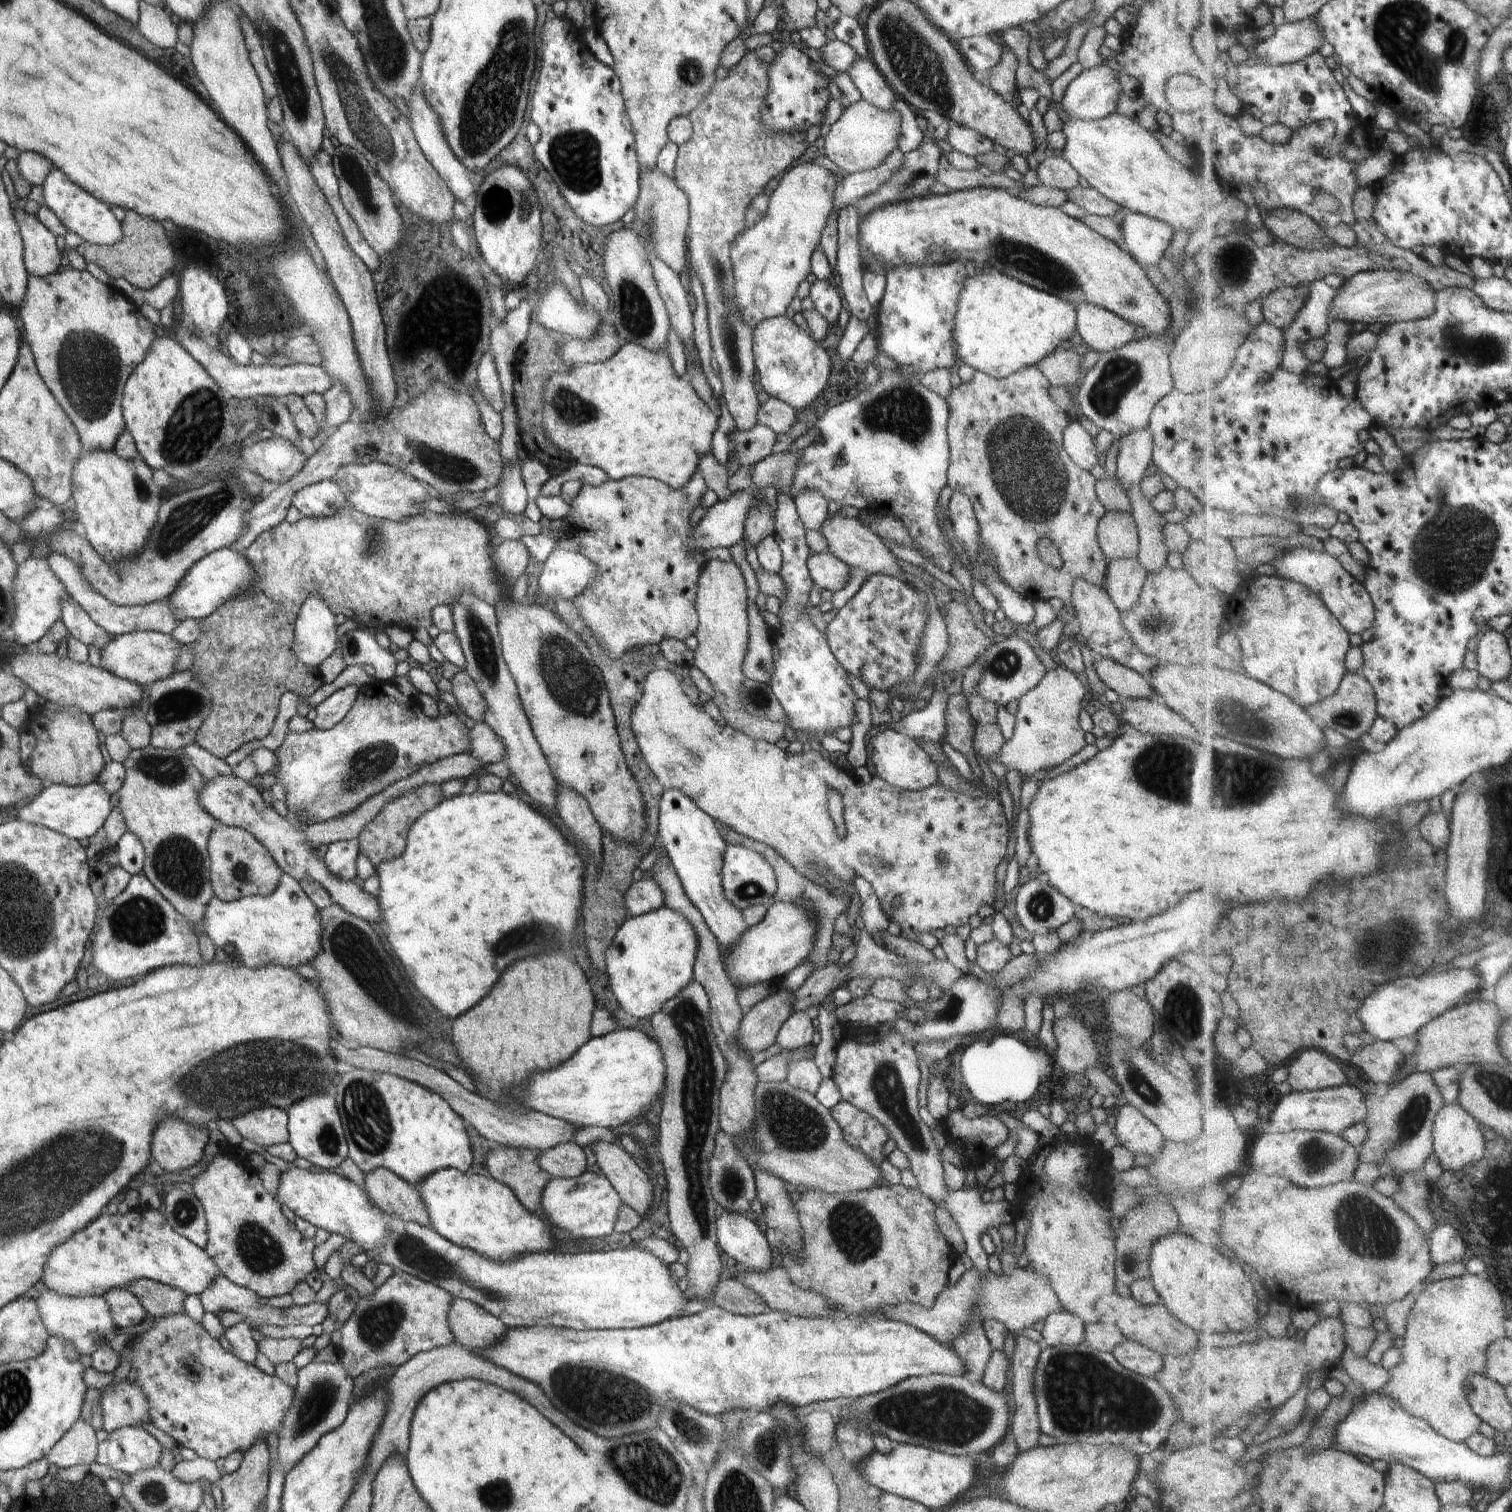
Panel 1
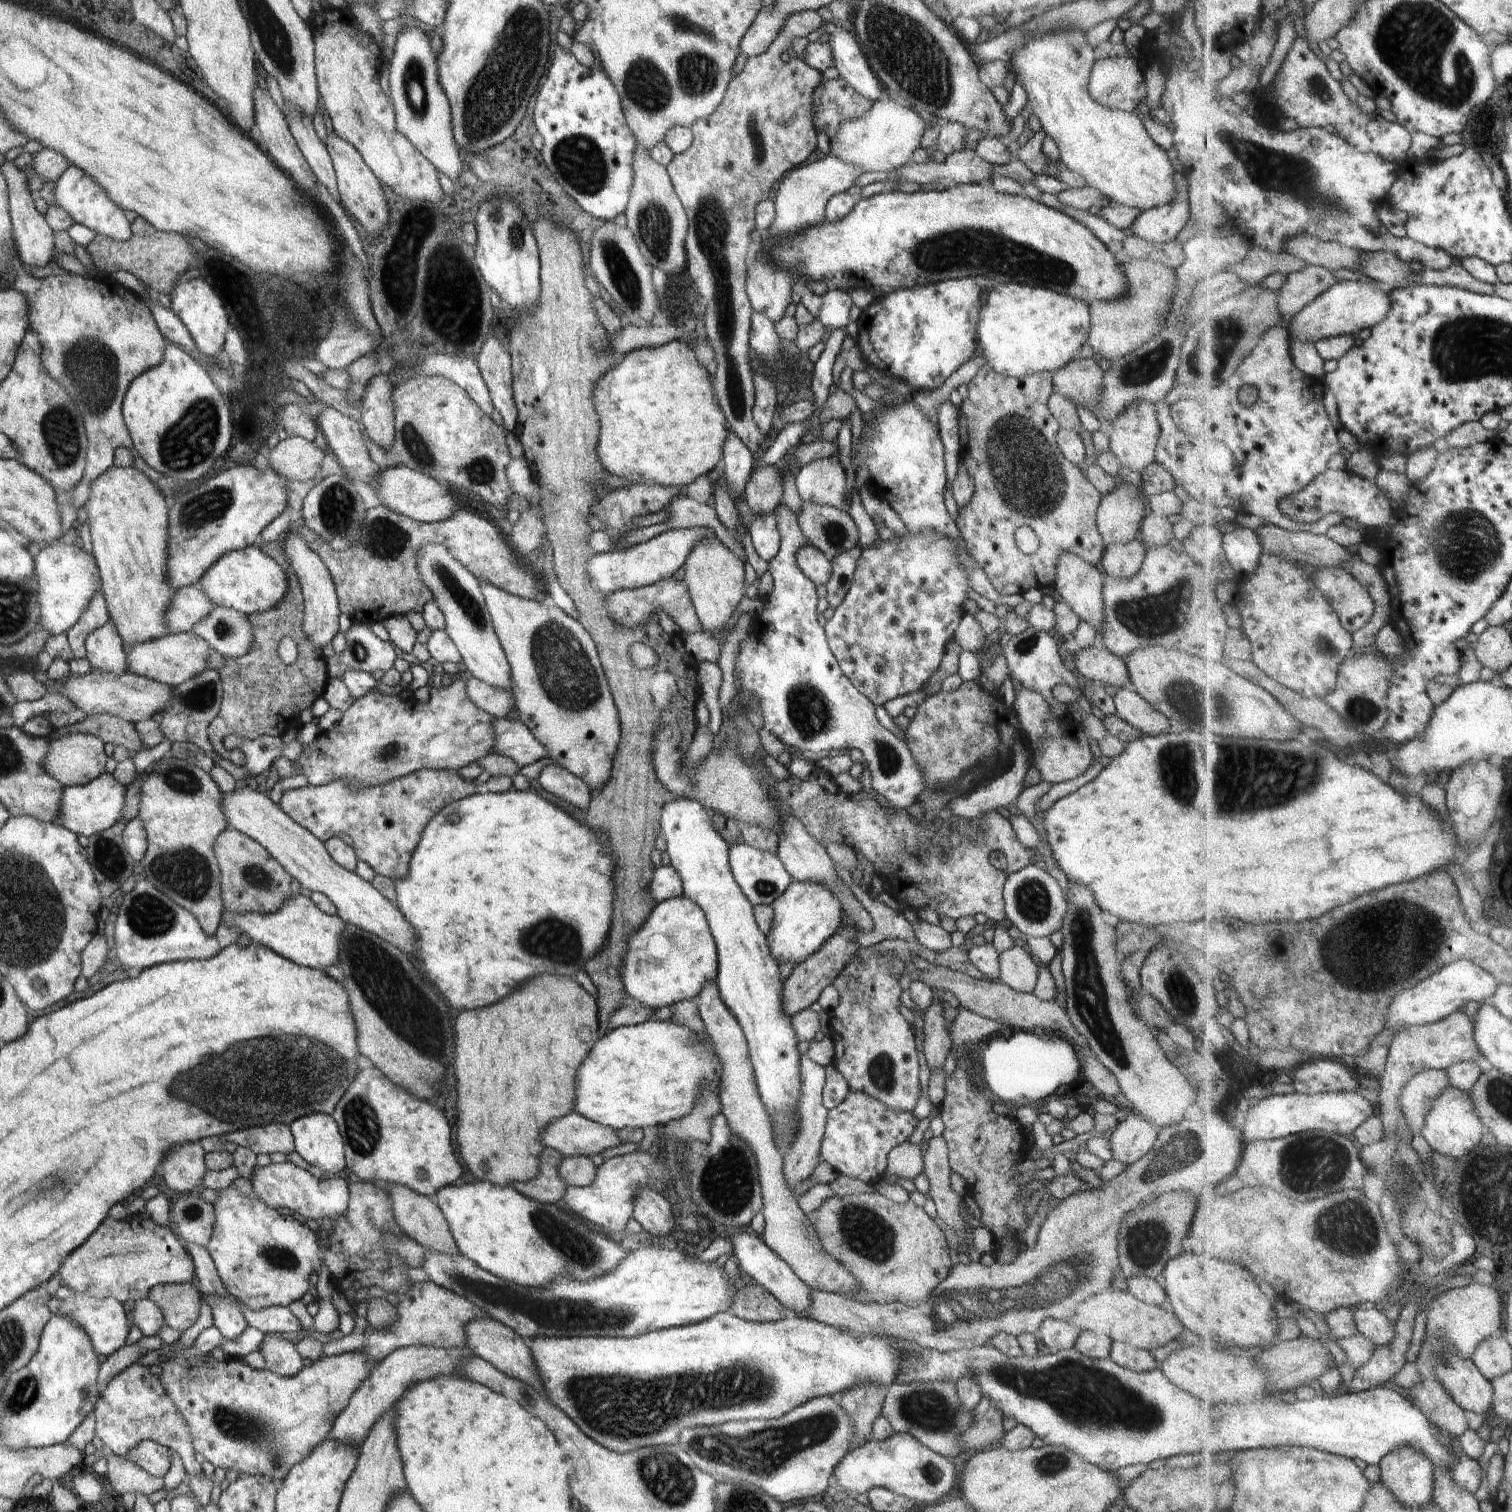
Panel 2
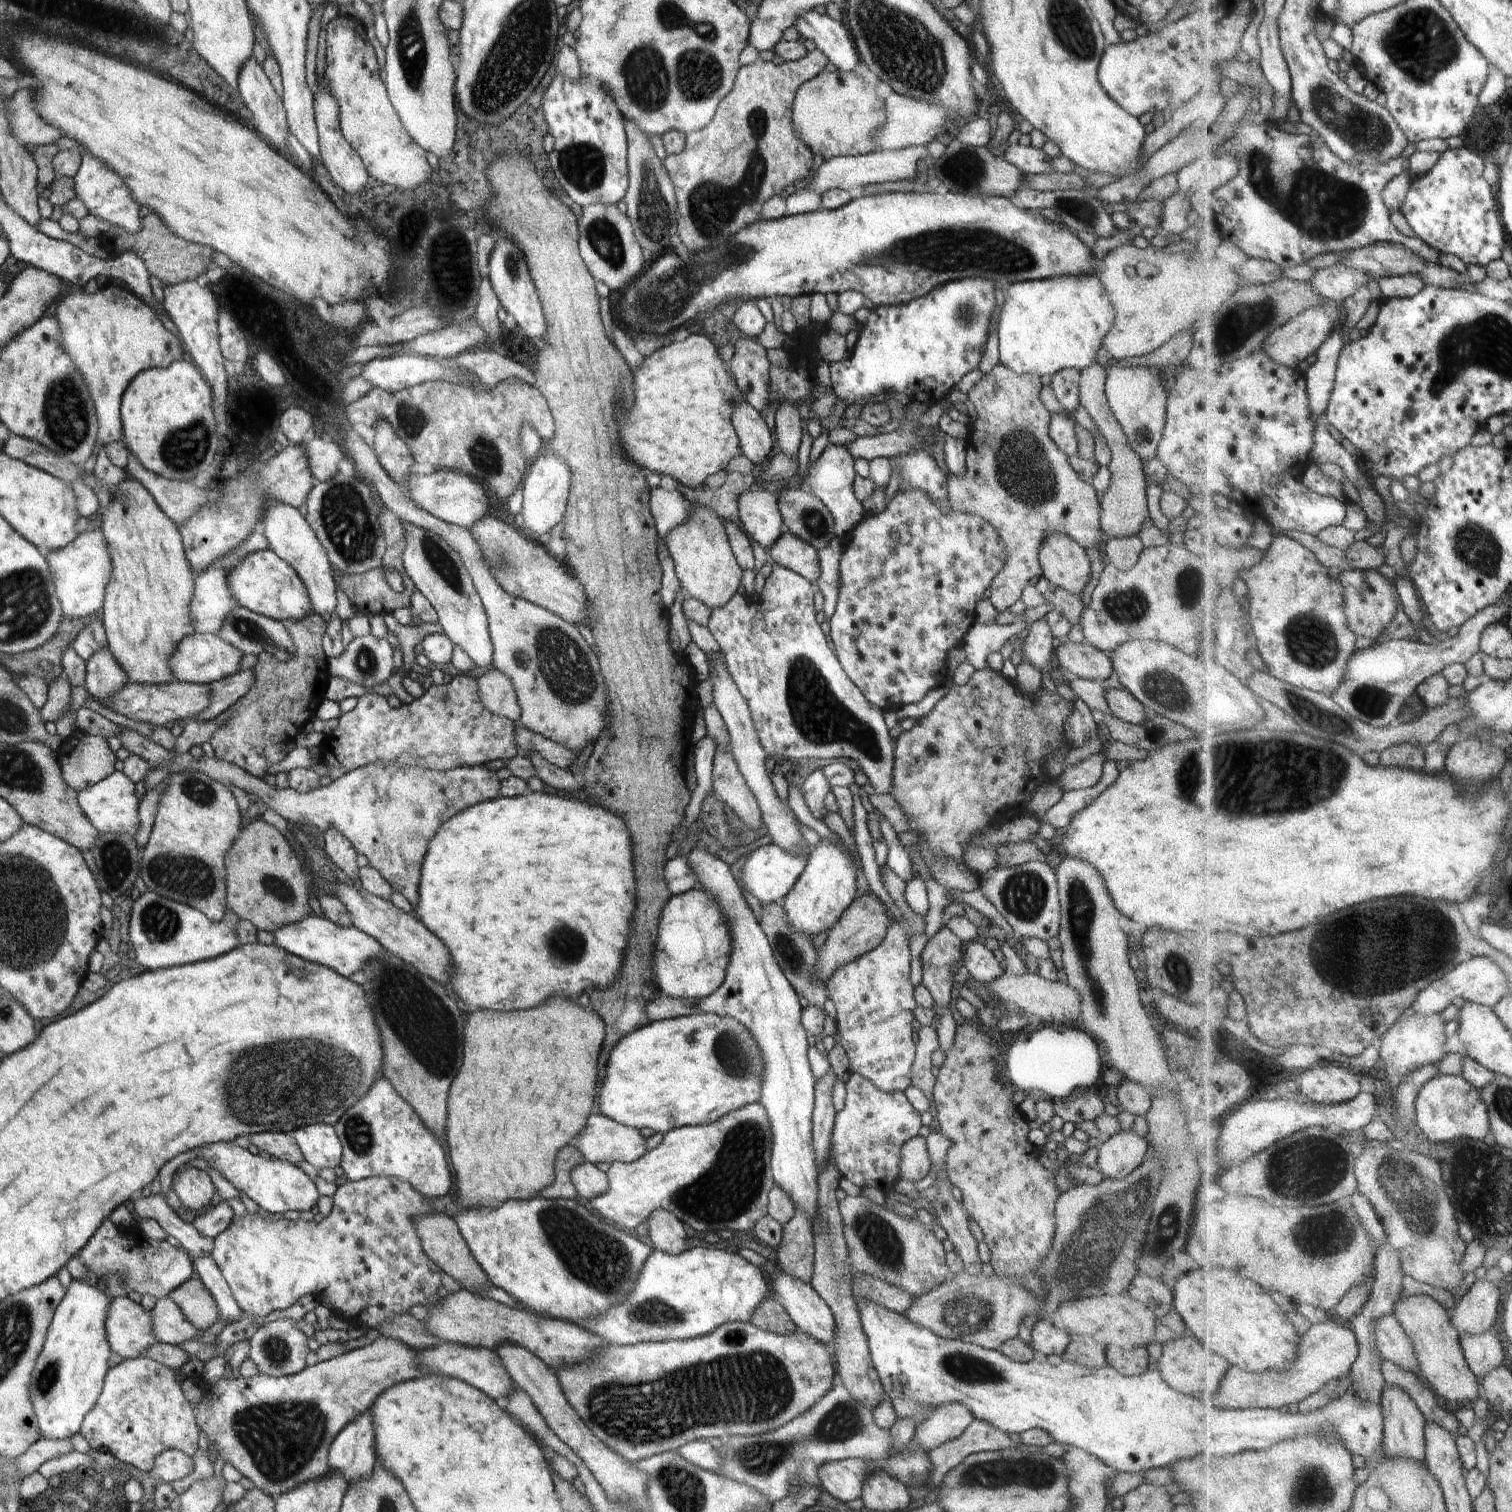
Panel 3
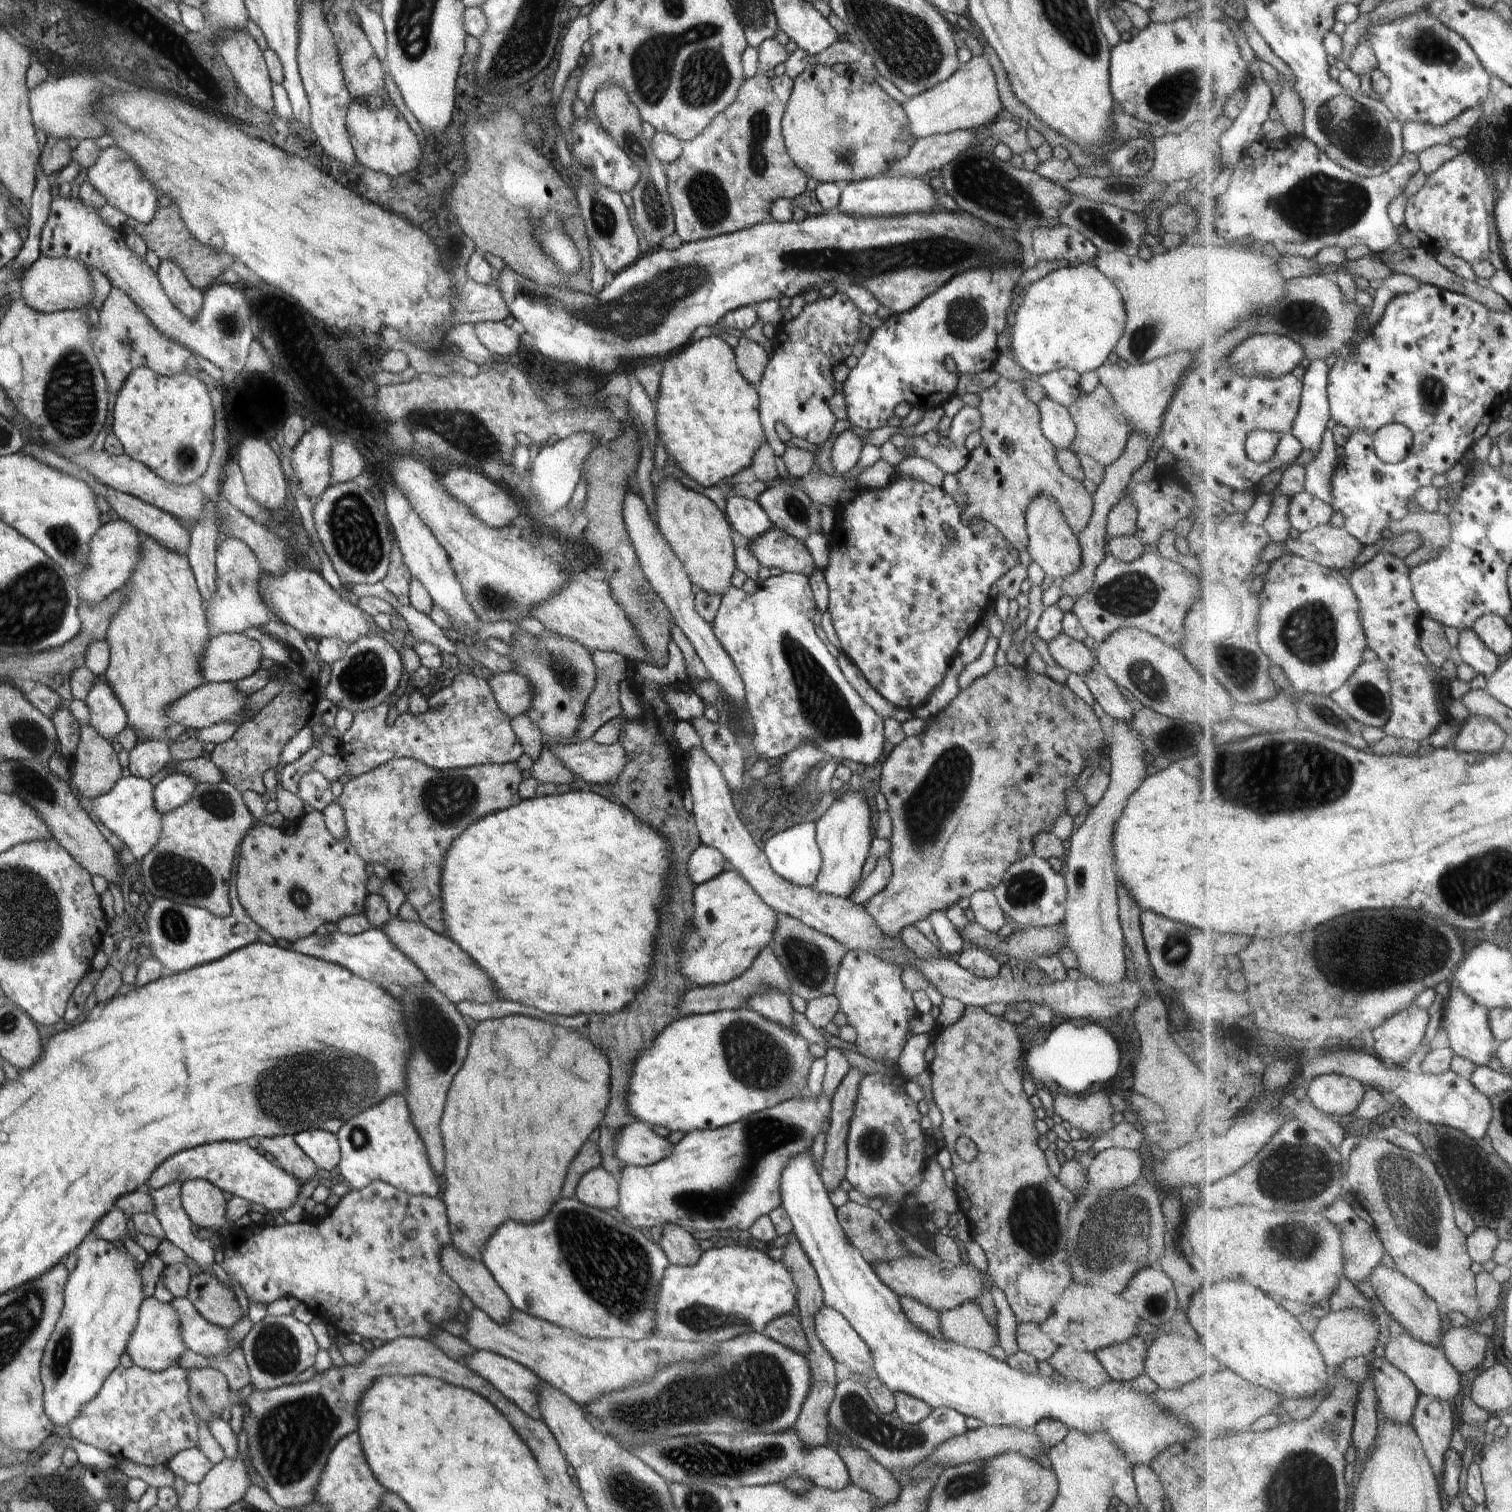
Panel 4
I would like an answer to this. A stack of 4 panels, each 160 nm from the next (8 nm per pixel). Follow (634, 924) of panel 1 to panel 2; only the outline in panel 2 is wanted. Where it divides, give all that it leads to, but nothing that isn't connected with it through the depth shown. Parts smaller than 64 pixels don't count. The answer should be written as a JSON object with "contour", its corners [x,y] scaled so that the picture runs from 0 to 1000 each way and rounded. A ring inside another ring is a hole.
{"contour":[[[444,571],[433,574],[429,591],[433,593],[434,599],[428,609],[417,619],[411,642],[411,647],[417,659],[417,663],[436,667],[446,665],[450,662],[461,662],[466,651],[468,649],[473,649],[475,640],[474,626],[467,605],[459,596],[452,593],[450,579]]]}

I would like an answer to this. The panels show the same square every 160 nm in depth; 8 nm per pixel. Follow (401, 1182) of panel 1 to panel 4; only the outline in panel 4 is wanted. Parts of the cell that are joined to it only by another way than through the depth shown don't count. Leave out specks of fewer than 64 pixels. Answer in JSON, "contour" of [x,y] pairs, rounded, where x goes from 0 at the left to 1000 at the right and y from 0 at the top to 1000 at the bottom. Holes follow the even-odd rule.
{"contour":[[[299,823],[298,825],[292,826],[290,834],[294,841],[304,851],[306,856],[312,860],[315,864],[319,866],[327,874],[331,876],[337,874],[339,862],[336,856],[328,849],[327,845],[319,834],[305,830]]]}

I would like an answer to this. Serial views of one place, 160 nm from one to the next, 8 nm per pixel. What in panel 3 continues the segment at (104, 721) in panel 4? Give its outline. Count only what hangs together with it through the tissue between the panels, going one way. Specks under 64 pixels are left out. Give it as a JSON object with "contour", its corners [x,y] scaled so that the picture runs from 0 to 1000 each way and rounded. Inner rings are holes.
{"contour":[[[73,429],[63,431],[57,440],[56,456],[65,465],[69,465],[83,452],[85,448]]]}

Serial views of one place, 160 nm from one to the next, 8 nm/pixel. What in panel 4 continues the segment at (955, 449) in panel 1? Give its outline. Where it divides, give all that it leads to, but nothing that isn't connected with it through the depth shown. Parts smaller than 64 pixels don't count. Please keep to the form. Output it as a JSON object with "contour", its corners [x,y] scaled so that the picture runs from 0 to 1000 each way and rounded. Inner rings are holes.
{"contour":[[[661,249],[656,256],[650,258],[647,263],[649,272],[649,294],[641,300],[639,308],[632,313],[636,323],[640,327],[640,334],[636,339],[639,346],[644,343],[655,345],[672,363],[673,372],[659,384],[661,392],[667,397],[675,393],[680,383],[680,375],[683,373],[681,366],[681,354],[678,339],[683,330],[689,326],[694,326],[701,335],[706,348],[712,353],[720,347],[723,338],[723,329],[716,318],[707,315],[701,311],[698,304],[698,296],[690,288],[688,273],[677,257],[677,251],[667,251]]]}

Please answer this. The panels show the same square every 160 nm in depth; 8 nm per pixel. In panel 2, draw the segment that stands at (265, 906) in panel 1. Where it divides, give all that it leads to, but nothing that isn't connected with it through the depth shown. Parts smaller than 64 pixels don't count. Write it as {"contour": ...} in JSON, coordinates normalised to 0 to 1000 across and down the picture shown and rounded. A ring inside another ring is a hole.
{"contour":[[[198,591],[191,593],[182,604],[163,603],[159,605],[148,602],[146,609],[160,615],[167,623],[177,626],[194,637],[212,642],[224,637],[225,621],[229,612],[224,606],[214,604],[205,594]]]}

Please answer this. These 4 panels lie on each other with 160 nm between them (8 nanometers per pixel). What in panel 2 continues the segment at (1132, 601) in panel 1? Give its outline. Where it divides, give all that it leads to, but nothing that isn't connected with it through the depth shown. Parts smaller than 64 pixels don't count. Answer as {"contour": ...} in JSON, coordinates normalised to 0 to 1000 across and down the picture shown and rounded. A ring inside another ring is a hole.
{"contour":[[[754,356],[745,360],[737,359],[731,362],[729,376],[739,383],[749,382],[755,374],[758,361]]]}

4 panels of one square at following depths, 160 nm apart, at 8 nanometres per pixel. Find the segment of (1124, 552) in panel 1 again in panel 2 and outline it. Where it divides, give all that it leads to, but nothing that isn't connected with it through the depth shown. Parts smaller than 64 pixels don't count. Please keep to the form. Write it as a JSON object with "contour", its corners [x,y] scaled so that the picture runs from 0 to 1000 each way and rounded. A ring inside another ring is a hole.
{"contour":[[[738,319],[734,325],[728,327],[725,347],[731,361],[754,356],[754,346],[758,339],[755,327],[754,321]]]}

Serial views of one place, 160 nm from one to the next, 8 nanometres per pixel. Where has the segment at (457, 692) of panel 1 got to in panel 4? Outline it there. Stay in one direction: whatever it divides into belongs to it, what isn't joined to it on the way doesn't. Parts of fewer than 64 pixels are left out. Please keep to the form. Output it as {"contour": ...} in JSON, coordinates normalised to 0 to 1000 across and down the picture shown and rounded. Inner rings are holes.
{"contour":[[[331,445],[326,446],[323,451],[331,470],[337,475],[351,470],[354,458],[346,446]]]}

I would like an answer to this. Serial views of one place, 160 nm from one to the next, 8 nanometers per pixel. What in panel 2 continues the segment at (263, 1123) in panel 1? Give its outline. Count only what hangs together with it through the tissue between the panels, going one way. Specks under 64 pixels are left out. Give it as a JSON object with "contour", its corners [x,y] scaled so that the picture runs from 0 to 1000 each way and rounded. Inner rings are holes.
{"contour":[[[180,743],[178,744],[165,745],[155,748],[149,751],[150,755],[155,755],[157,758],[161,758],[168,763],[193,763],[195,761],[194,750],[190,744]]]}

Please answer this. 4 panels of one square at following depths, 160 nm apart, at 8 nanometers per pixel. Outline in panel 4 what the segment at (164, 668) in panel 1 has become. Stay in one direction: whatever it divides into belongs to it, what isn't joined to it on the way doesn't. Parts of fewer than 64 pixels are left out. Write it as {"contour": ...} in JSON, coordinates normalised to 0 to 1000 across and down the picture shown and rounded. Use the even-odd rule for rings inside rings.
{"contour":[[[146,419],[138,423],[133,445],[136,452],[156,452],[171,444],[173,436],[171,424],[161,419]]]}

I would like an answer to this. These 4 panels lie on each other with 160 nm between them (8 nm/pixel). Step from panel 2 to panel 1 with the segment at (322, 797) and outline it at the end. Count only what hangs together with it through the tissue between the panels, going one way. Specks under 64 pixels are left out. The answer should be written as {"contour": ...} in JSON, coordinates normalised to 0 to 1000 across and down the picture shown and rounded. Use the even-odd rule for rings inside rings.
{"contour":[[[284,518],[267,523],[265,526],[254,531],[251,538],[245,543],[243,543],[243,545],[241,545],[241,549],[238,550],[235,556],[237,558],[237,563],[243,566],[248,574],[251,573],[252,570],[263,567],[267,563],[269,559],[269,554],[273,544],[294,529],[294,527],[292,526],[291,520]]]}

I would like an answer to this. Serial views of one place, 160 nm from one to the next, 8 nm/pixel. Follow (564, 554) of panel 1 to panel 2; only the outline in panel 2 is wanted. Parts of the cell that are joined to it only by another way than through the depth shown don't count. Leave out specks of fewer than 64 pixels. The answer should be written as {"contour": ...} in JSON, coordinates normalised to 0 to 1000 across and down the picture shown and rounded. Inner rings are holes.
{"contour":[[[465,347],[462,350],[442,351],[427,359],[423,359],[415,363],[403,366],[394,366],[390,370],[389,381],[392,387],[400,393],[432,387],[435,384],[442,383],[448,377],[450,377],[458,361],[470,353],[471,351]]]}

